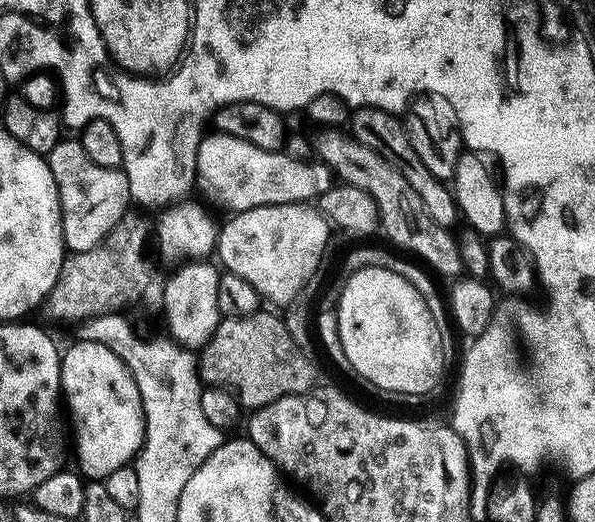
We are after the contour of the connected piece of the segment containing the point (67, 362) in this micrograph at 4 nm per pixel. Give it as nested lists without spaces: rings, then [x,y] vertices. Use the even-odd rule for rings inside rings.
[[[75,341],[75,346],[65,347],[62,354],[62,394],[68,418],[74,421],[72,426],[72,446],[78,449],[78,466],[87,479],[104,480],[116,468],[128,466],[138,457],[142,442],[146,439],[146,417],[142,411],[140,388],[136,388],[136,380],[132,372],[112,352],[112,348],[104,348],[99,342]]]

